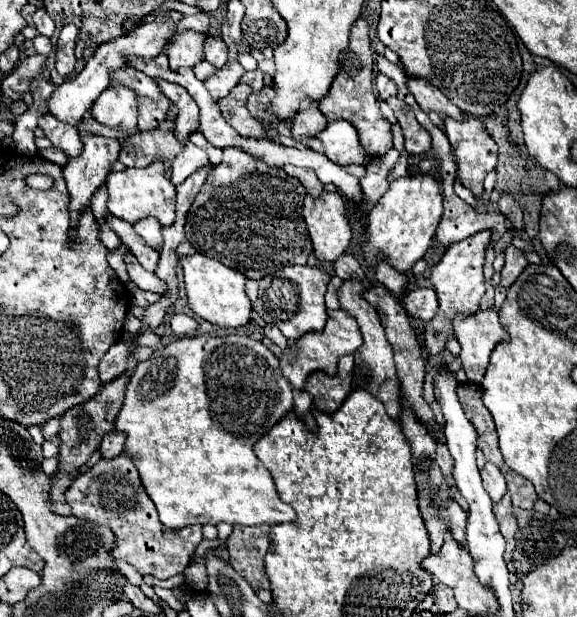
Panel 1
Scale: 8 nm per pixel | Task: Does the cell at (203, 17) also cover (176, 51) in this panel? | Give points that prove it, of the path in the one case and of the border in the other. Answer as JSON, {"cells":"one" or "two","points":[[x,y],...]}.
{"cells":"two","points":[[175,35],[185,33],[187,30],[190,29],[196,30],[198,33],[208,33]]}

